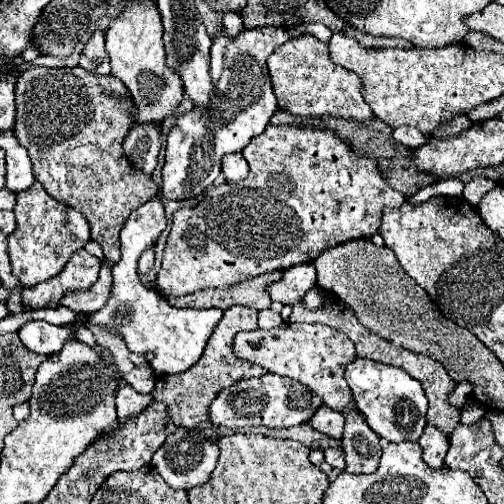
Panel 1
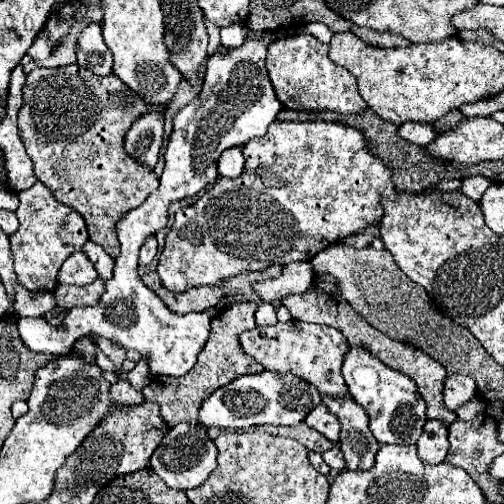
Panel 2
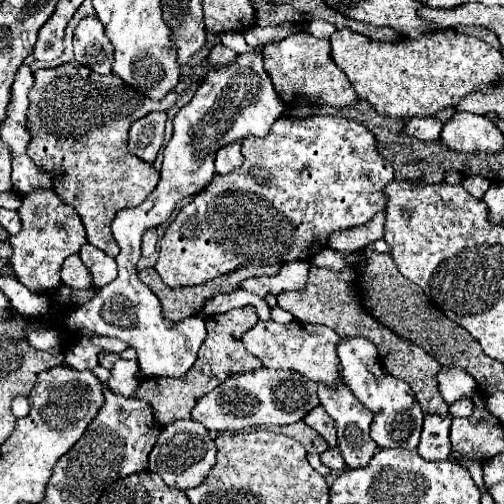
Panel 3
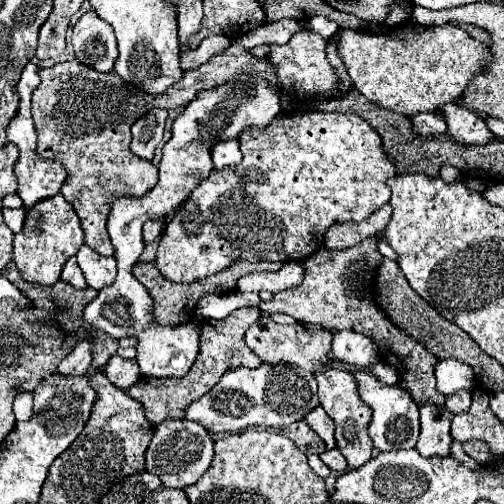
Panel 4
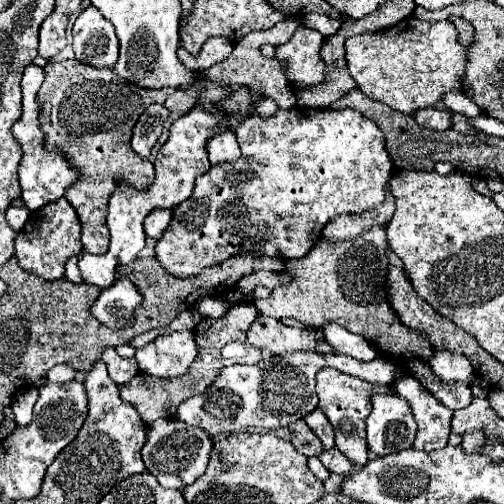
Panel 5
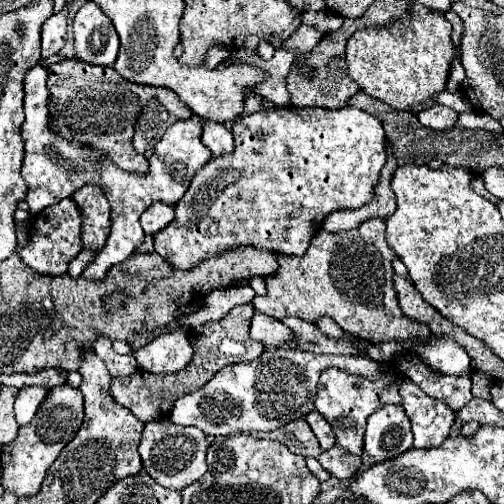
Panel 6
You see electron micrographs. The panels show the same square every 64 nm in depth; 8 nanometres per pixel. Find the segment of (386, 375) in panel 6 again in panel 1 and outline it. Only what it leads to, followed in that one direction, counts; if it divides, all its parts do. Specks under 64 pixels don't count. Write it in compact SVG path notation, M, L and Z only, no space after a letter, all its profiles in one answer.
M348 412L342 436L342 450L346 458L346 470L360 474L360 472L374 472L380 462L380 438L368 428L364 416L358 412Z

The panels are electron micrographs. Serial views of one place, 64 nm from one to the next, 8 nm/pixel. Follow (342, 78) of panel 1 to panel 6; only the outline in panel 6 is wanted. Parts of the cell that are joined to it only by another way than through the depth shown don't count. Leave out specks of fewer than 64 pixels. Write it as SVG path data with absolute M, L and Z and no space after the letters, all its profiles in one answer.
M302 24L302 28L298 28L298 32L284 46L290 48L290 50L294 50L296 52L296 58L302 60L302 56L306 52L310 52L320 40L322 40L322 34L314 26Z

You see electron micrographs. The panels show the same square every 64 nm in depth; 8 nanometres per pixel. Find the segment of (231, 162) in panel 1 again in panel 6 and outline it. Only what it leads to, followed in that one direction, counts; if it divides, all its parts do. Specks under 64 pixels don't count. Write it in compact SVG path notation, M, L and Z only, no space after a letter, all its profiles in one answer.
M204 122L202 128L202 142L212 150L212 156L220 156L234 150L234 138L232 132L218 122Z

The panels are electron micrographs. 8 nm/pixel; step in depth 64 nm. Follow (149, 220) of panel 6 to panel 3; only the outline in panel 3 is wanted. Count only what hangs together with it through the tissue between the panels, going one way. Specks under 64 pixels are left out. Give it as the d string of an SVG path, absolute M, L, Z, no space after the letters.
M148 228L148 232L144 232L142 238L142 256L150 256L156 248L156 228Z

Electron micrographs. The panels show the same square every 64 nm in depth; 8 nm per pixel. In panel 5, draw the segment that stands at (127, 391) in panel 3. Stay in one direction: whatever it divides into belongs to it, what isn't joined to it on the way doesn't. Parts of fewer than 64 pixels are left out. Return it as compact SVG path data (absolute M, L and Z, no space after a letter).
M114 348L102 350L102 360L108 366L108 374L116 384L126 384L138 374L136 358L120 358Z

